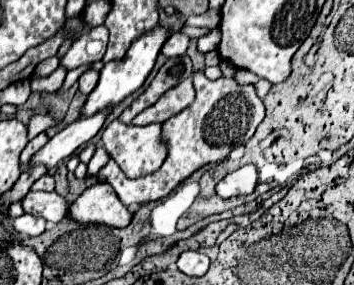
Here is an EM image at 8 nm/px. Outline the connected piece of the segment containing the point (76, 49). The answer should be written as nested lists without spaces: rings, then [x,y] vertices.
[[[103,25],[87,29],[87,33],[83,33],[79,39],[75,39],[73,45],[69,47],[69,51],[61,57],[61,67],[65,67],[69,71],[69,69],[75,69],[81,65],[93,65],[95,61],[101,61],[105,55],[107,37],[109,37],[109,33]]]

